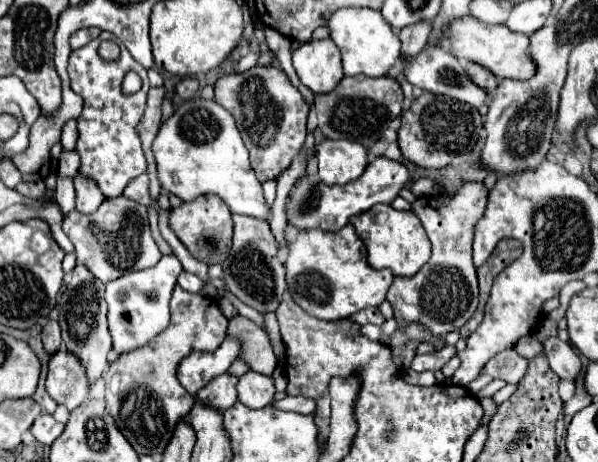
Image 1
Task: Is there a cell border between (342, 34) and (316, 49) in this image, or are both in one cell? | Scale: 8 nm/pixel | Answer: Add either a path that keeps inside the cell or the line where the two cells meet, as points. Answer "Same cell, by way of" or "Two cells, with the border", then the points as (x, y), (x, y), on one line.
Two cells, with the border (330, 37), (335, 41), (335, 44), (337, 44), (338, 49), (340, 50), (342, 56), (342, 67), (344, 70), (344, 76)

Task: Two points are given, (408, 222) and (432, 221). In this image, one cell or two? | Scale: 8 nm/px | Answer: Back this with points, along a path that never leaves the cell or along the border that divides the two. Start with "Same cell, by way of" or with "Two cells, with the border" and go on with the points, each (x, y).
Two cells, with the border (394, 277), (413, 276), (429, 261), (432, 252), (431, 241), (421, 221), (412, 211)

